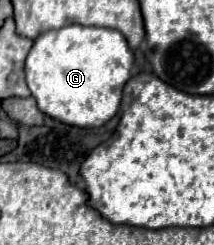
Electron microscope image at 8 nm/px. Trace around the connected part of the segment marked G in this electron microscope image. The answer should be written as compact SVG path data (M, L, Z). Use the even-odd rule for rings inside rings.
M70 24L34 40L26 58L26 82L44 114L70 126L94 128L118 112L132 66L134 54L120 30Z

